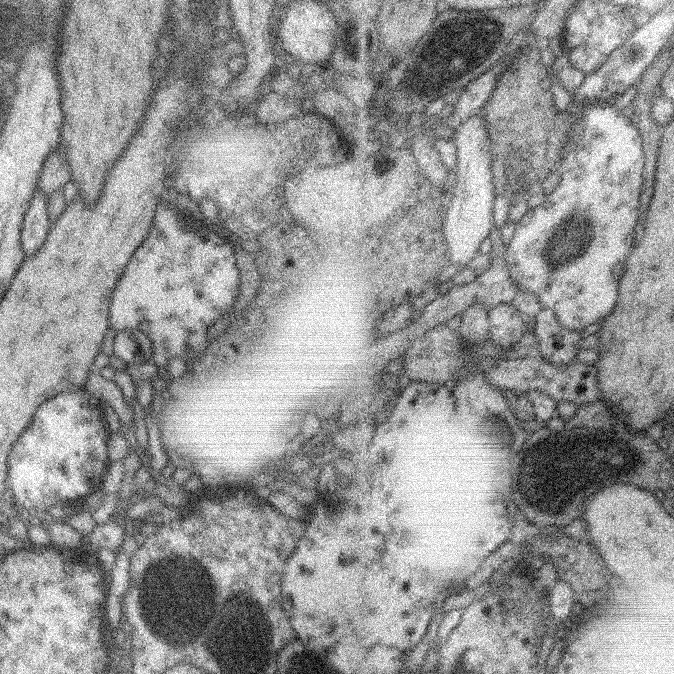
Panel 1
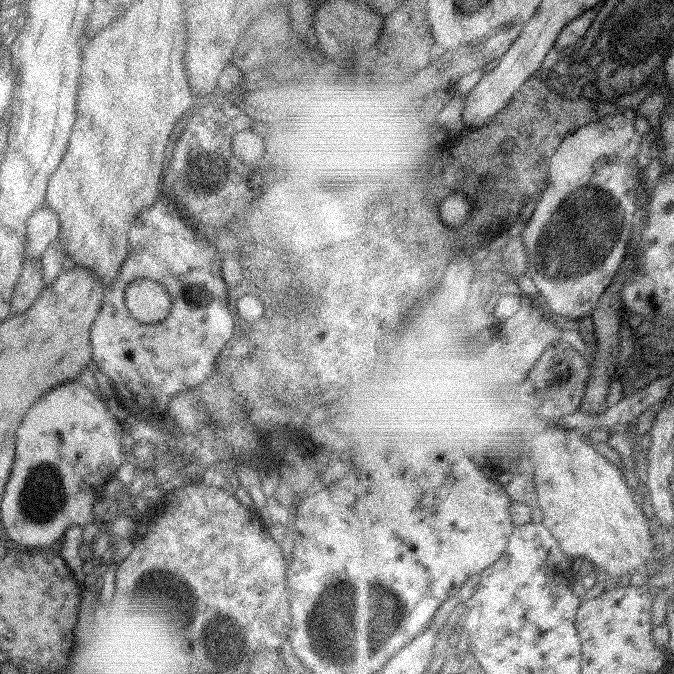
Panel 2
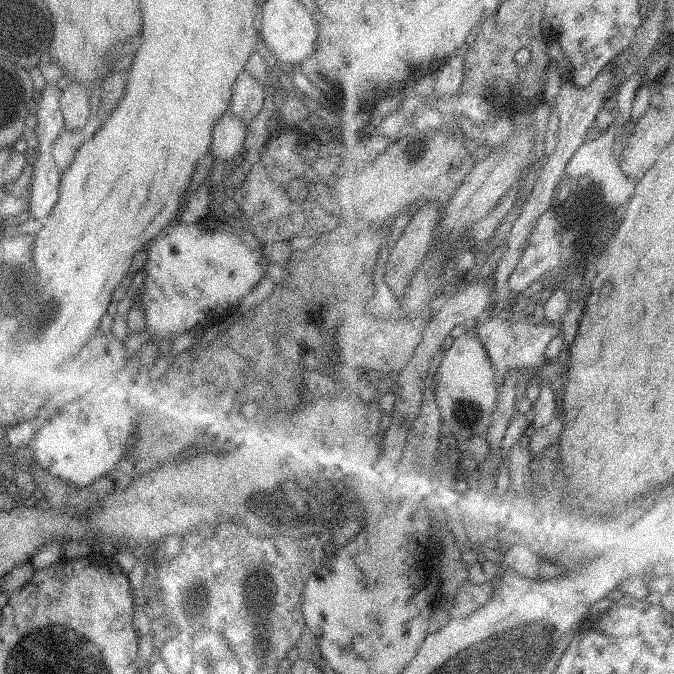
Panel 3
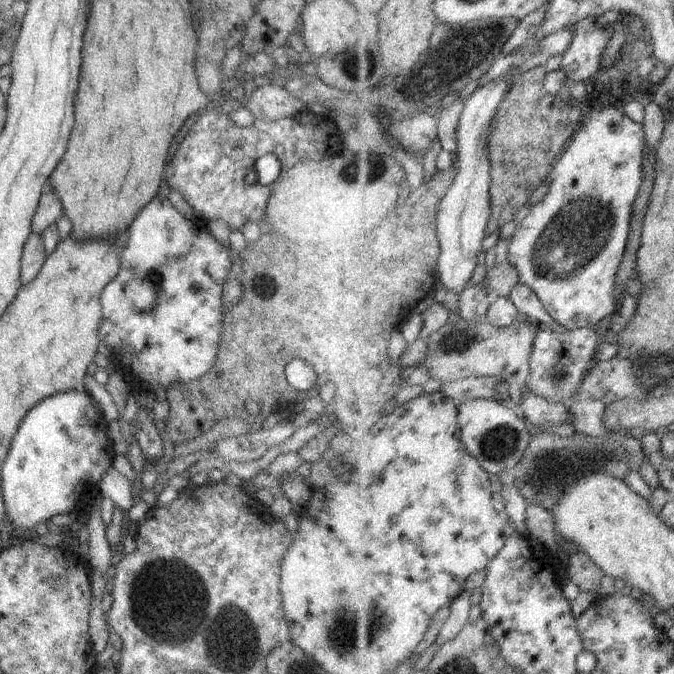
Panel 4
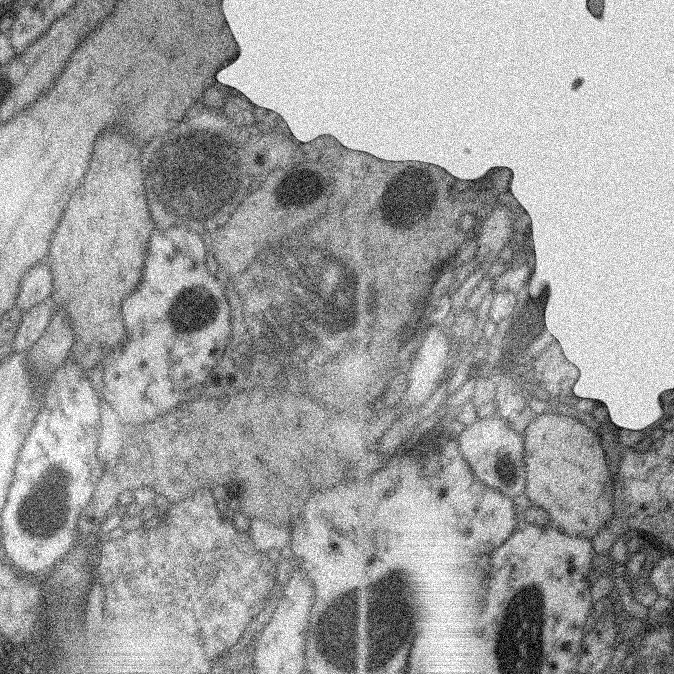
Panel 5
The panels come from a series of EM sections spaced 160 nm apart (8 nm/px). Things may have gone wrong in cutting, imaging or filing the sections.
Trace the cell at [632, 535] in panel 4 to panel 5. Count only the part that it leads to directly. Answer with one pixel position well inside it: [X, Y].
[568, 474]

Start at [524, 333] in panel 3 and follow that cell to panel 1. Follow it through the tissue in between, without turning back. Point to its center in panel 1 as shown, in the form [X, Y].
[509, 327]

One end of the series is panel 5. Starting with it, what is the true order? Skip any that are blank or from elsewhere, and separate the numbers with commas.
5, 2, 4, 1, 3

